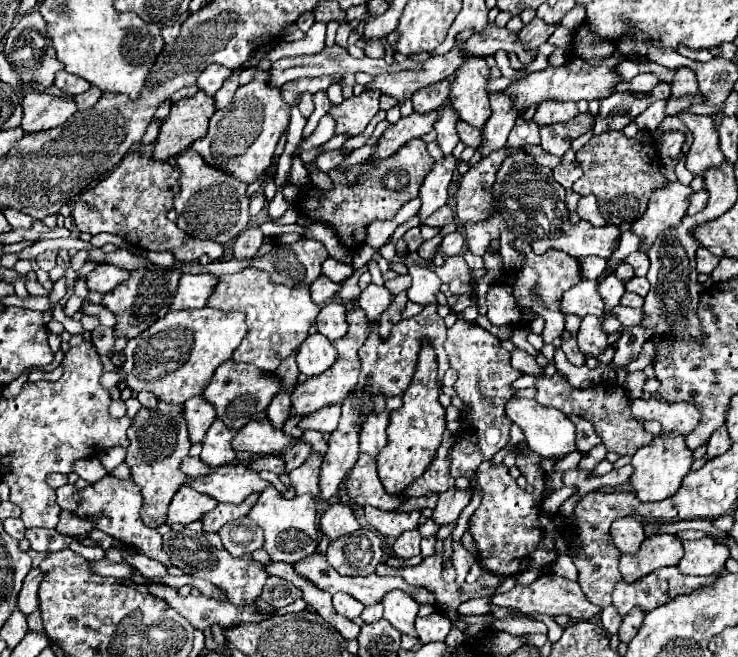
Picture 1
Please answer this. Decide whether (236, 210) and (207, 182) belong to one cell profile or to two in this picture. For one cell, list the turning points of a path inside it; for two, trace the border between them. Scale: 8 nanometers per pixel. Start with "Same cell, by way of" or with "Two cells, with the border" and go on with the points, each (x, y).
Same cell, by way of (212, 204)

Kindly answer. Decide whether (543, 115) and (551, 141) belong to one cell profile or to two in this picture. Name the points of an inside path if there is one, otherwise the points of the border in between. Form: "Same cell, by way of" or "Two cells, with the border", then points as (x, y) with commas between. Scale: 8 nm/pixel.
Two cells, with the border (539, 127), (549, 126), (550, 124), (566, 123), (568, 120), (575, 118), (579, 113)

